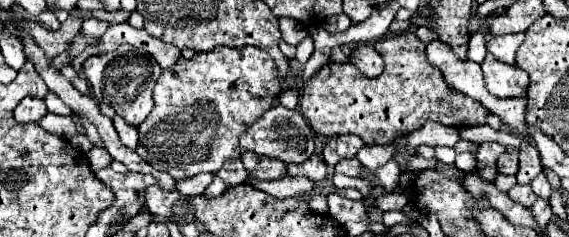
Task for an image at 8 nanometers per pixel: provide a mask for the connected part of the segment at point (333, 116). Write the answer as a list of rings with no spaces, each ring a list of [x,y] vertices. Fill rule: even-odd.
[[[387,34],[373,46],[385,62],[385,70],[377,78],[365,78],[349,62],[329,62],[305,82],[299,108],[317,134],[329,138],[335,134],[357,134],[365,144],[373,146],[389,144],[399,134],[415,132],[429,120],[453,128],[485,124],[490,111],[445,84],[443,74],[427,64],[425,44],[419,44],[415,34]]]

